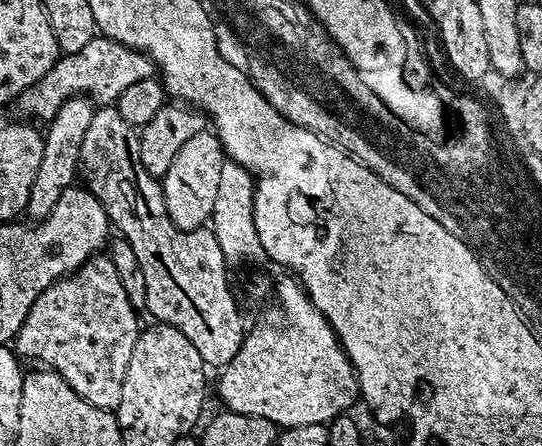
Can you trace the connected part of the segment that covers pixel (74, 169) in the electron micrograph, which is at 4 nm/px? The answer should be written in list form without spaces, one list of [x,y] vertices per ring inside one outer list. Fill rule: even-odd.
[[[74,97],[61,107],[58,115],[47,124],[44,136],[42,164],[38,167],[38,175],[34,177],[34,187],[30,189],[30,199],[26,210],[29,218],[48,217],[58,207],[58,199],[62,199],[62,191],[73,188],[77,184],[80,172],[80,156],[82,155],[82,139],[86,139],[86,131],[90,128],[90,119],[96,114],[97,106],[91,97]]]

